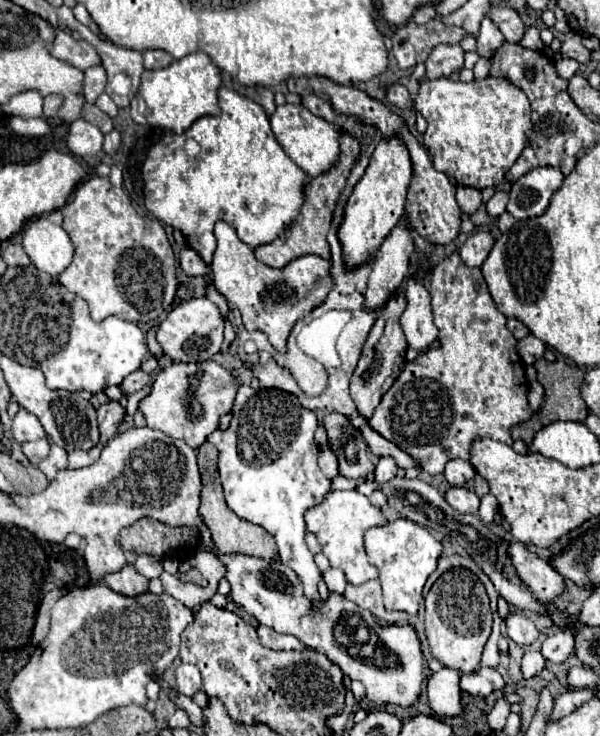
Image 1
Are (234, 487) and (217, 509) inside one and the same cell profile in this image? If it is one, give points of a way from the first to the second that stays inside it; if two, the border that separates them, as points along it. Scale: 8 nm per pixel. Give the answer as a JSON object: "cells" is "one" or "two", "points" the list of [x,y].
{"cells":"two","points":[[207,441],[213,443],[218,450],[218,471],[227,506],[243,520],[251,522],[251,524],[258,524],[273,536],[277,543],[278,559]]}

